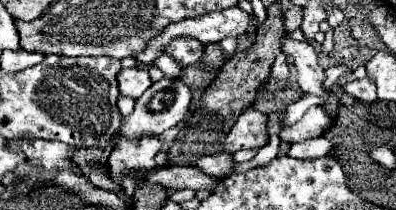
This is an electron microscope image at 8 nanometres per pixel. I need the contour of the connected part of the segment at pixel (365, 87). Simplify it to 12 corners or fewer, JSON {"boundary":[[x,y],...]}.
{"boundary":[[370,75],[346,83],[344,91],[364,103],[376,101]]}

